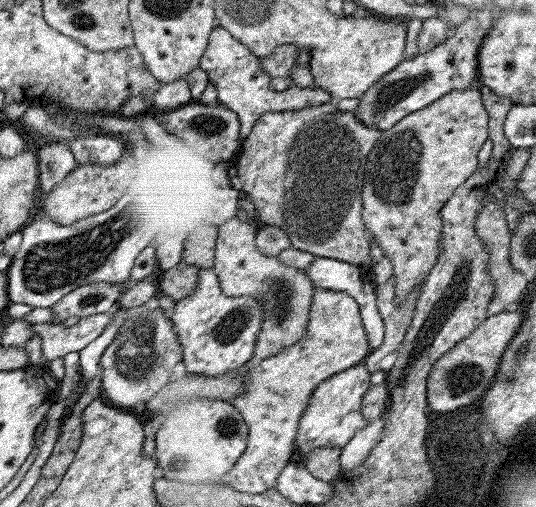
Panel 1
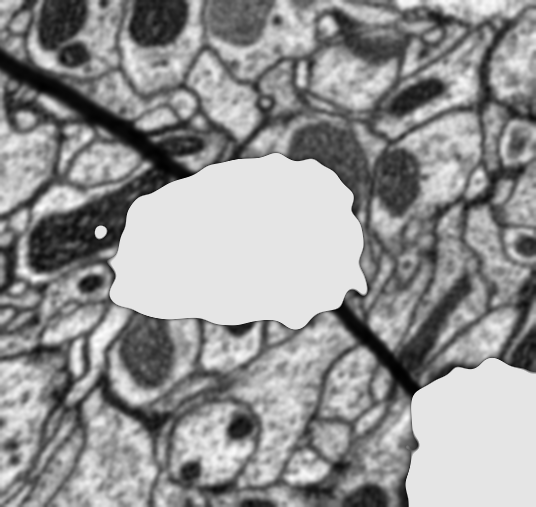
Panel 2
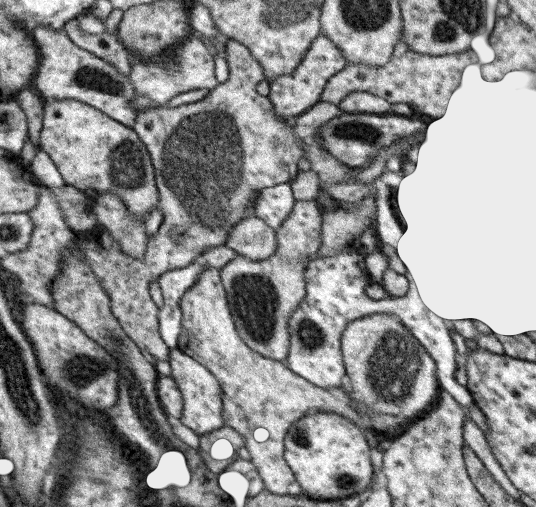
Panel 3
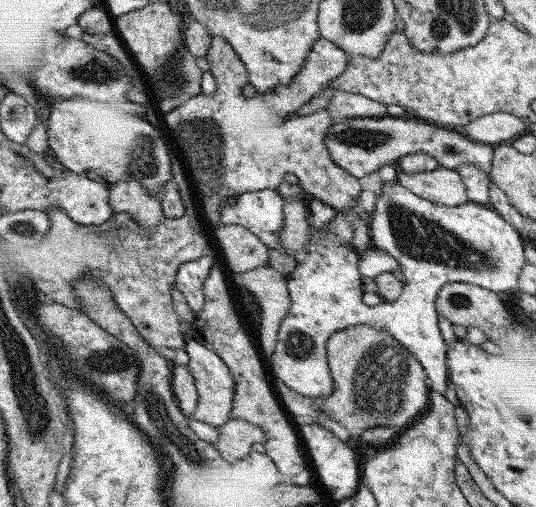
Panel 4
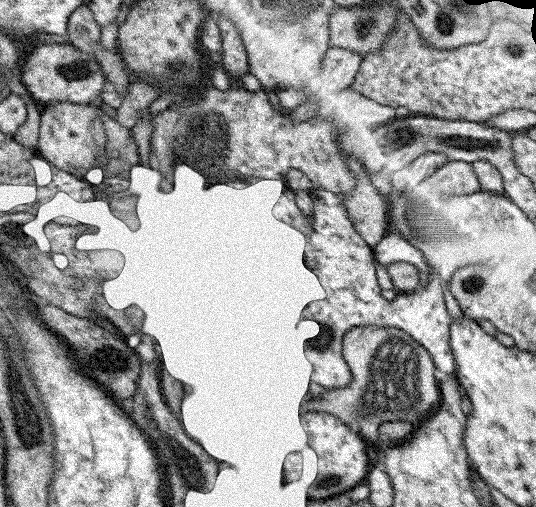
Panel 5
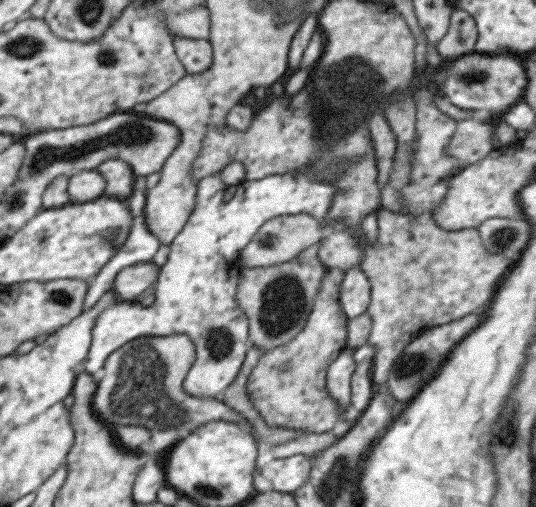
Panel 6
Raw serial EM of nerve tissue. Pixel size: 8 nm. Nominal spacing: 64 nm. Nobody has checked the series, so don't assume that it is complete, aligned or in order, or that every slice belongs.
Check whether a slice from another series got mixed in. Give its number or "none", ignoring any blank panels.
none

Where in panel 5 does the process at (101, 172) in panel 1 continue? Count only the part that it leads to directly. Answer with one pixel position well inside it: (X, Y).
(455, 178)

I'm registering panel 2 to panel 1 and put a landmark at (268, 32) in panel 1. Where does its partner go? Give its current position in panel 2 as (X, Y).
(258, 51)

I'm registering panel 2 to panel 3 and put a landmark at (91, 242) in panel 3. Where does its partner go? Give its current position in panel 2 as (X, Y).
(435, 253)

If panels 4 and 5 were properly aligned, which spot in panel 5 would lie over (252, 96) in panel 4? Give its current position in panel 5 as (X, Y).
(259, 89)

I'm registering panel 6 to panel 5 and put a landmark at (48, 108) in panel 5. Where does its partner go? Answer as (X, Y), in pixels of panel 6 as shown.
(488, 113)

